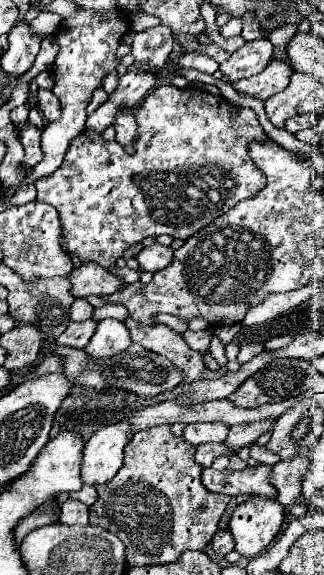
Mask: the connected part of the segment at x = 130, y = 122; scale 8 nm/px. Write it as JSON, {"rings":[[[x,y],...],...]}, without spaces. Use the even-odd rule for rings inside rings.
{"rings":[[[121,111],[121,115],[117,115],[115,123],[113,123],[115,131],[117,131],[117,137],[115,141],[127,151],[127,153],[133,153],[133,141],[137,137],[137,121],[133,117],[131,111]]]}

